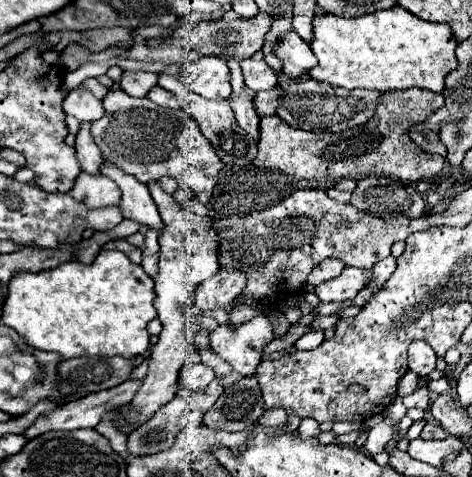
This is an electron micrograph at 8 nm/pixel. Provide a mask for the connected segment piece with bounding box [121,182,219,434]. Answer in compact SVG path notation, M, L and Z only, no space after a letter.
M147 184L151 190L151 196L157 204L157 210L165 222L165 232L161 232L159 236L159 244L161 244L161 254L159 254L159 272L155 276L155 308L159 314L159 320L163 324L163 332L159 334L159 342L151 348L151 358L149 358L149 372L143 378L141 388L137 390L137 394L133 396L133 400L129 402L127 408L131 408L133 404L133 412L137 412L137 422L127 422L121 426L123 434L133 432L139 424L143 424L145 420L149 420L149 416L153 416L153 412L157 412L157 408L161 408L163 404L167 404L169 400L175 398L177 390L179 390L179 372L183 368L183 364L187 362L189 350L191 350L191 340L187 338L185 330L187 330L187 316L183 314L183 304L187 304L193 298L193 292L197 288L199 282L215 276L215 272L219 270L219 226L215 222L211 222L209 216L195 216L193 212L185 210L183 206L179 206L175 202L173 196L169 196L167 192L161 192L159 184Z

